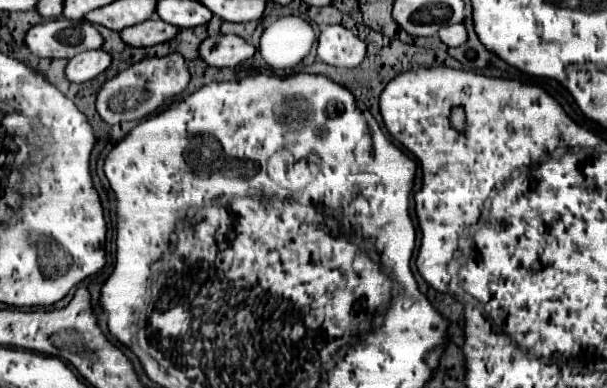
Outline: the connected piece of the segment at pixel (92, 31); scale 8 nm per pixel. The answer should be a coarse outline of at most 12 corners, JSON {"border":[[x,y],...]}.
{"border":[[53,19],[25,43],[39,57],[71,59],[101,49],[93,23]]}

